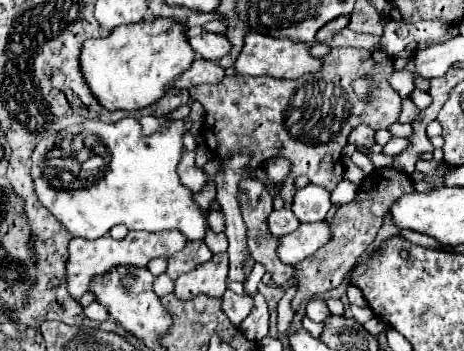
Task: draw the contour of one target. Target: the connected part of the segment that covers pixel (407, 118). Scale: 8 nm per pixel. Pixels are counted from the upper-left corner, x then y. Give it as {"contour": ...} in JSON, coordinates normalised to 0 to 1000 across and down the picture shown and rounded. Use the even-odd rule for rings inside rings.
{"contour":[[[877,279],[877,285],[869,285],[869,308],[864,308],[864,330],[860,330],[860,348],[881,348],[886,353],[886,342],[894,342],[899,336],[899,319],[903,319],[903,308]]]}

